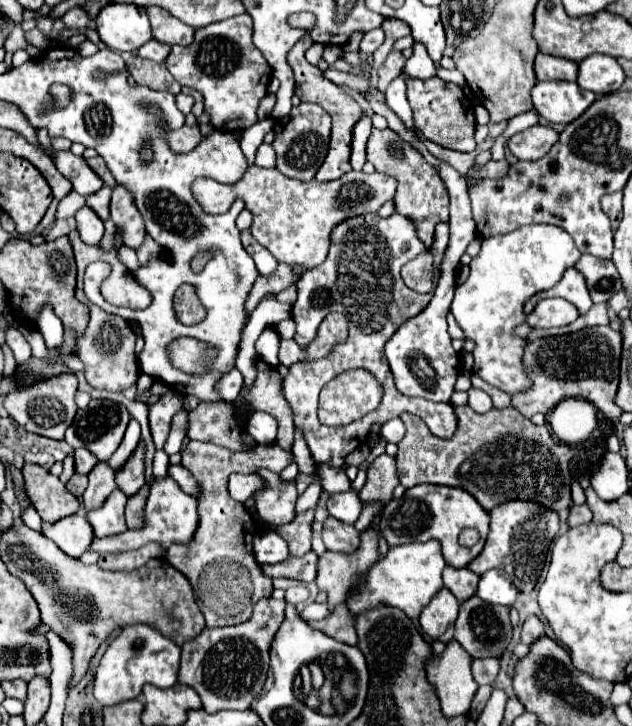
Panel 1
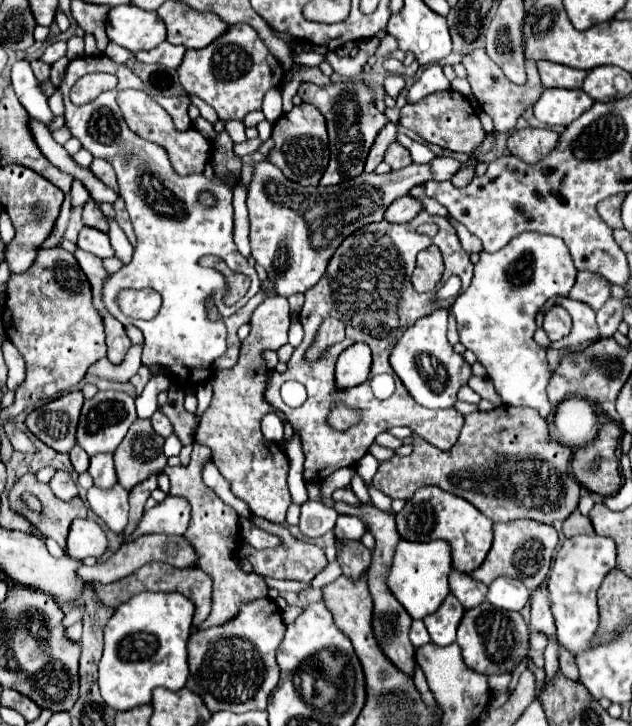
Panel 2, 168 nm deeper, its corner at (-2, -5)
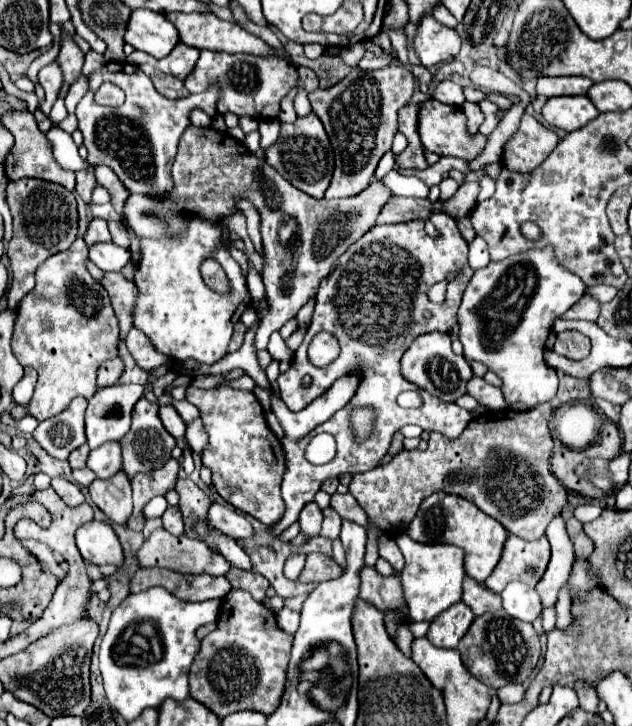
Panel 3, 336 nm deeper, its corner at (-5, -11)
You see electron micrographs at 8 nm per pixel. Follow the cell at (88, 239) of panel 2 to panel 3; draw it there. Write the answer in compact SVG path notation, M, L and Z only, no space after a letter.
M105 242L91 246L89 258L103 272L119 272L131 260L131 254L127 248L121 248L113 242Z

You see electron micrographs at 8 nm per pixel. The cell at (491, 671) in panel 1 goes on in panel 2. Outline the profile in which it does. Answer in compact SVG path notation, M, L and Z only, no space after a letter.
M494 674L494 676L488 676L488 686L490 686L492 692L508 690L508 682L510 682L510 674Z

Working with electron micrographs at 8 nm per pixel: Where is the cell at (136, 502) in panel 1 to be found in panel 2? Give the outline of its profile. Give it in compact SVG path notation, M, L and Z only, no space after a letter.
M150 476L148 480L140 482L138 486L134 486L134 488L130 490L130 516L128 516L128 526L126 526L124 534L132 534L132 532L134 532L136 524L138 524L142 512L144 512L144 504L146 504L146 500L150 498L152 490L156 490L156 488L158 488L156 476Z

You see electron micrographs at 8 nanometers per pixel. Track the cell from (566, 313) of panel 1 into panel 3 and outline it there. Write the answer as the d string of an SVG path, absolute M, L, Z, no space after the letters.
M573 330L561 332L561 334L557 334L557 342L555 342L553 350L565 358L583 360L589 354L589 340L587 340L587 336L573 332Z

